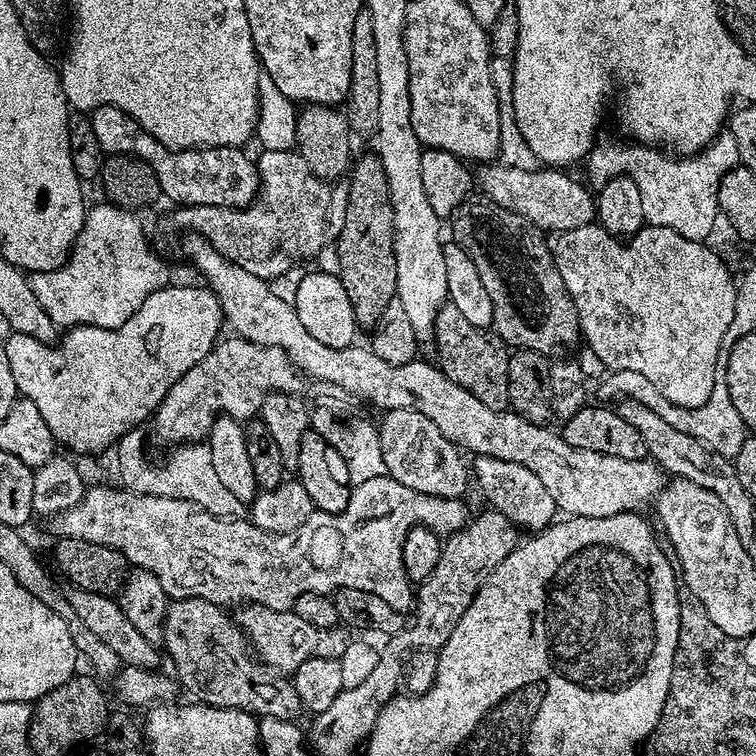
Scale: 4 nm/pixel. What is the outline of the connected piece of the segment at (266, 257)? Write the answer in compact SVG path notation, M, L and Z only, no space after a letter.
M270 150L261 151L259 155L260 157L257 155L254 160L256 173L260 175L260 186L255 200L244 208L207 209L206 238L210 246L214 246L214 250L230 254L234 266L271 282L304 262L300 260L308 260L315 252L322 251L327 244L328 247L335 245L344 217L338 214L338 200L336 204L336 192L332 189L335 187L329 181L315 176L299 152Z

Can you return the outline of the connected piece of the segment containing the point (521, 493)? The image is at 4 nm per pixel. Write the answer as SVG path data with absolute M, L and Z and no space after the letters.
M476 456L471 461L470 472L474 477L474 484L480 487L482 495L488 499L492 508L497 508L506 519L520 528L529 528L529 533L541 532L557 519L558 509L554 498L546 491L546 486L538 482L535 474L530 474L526 466L518 466L518 462L502 462L502 458L490 456Z

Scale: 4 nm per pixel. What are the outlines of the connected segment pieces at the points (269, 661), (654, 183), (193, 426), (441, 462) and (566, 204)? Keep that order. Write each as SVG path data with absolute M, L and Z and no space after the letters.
M245 603L243 606L237 607L235 612L234 621L243 632L251 651L261 662L267 664L273 673L294 673L298 670L298 666L309 658L339 660L342 654L346 654L346 646L350 643L350 636L347 636L349 633L343 627L319 628L318 626L310 626L310 622L298 618L298 614L291 610L279 612L278 610L270 610L261 604Z
M721 130L694 156L669 154L659 147L635 142L628 142L625 148L615 148L612 144L599 148L591 153L590 161L598 171L605 172L605 177L623 174L634 182L634 186L638 186L645 225L666 226L670 230L678 230L682 238L691 240L704 242L709 239L707 236L718 221L718 186L724 175L740 164L738 142L734 142L732 132Z
M235 334L229 337L229 340L217 340L210 354L206 354L198 366L190 366L190 370L170 386L166 398L162 398L150 417L158 443L179 446L203 441L211 430L211 424L221 415L219 412L228 412L229 421L247 422L259 413L262 402L271 392L305 395L305 379L283 352L274 346L258 346Z
M390 410L381 417L378 433L388 476L422 494L452 499L465 495L466 484L470 482L466 460L464 464L461 449L450 443L440 424L430 422L430 418L418 414L418 410Z
M488 162L474 172L474 180L483 195L498 206L526 218L545 234L559 234L581 228L596 220L596 202L578 181L564 170L551 166L511 168L508 164Z

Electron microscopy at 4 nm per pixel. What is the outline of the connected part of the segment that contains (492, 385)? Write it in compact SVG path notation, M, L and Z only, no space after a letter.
M445 302L436 315L435 363L448 384L470 390L478 402L490 406L490 410L505 411L508 408L508 357L510 349L503 338L492 328L479 328L458 311L458 306Z

